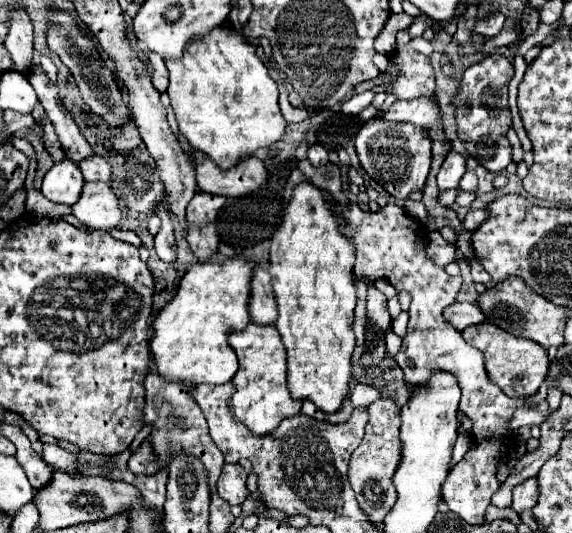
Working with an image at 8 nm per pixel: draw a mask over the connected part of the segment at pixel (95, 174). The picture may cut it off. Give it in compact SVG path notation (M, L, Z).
M93 156L91 160L83 160L83 164L79 164L81 172L83 172L83 178L87 182L105 182L105 184L111 184L111 166L107 164L105 158L101 156Z

